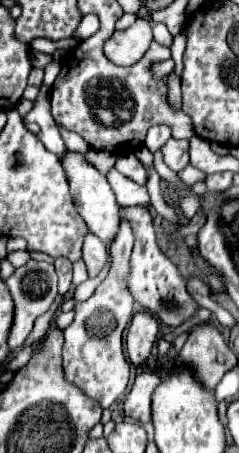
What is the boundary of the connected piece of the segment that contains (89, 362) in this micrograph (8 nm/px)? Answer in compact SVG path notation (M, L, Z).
M122 222L116 240L110 244L112 266L108 276L86 302L76 304L74 322L68 328L64 328L62 358L64 358L66 380L76 384L86 396L98 400L102 408L110 408L122 396L130 378L130 366L122 354L122 332L134 312L134 302L132 302L134 298L126 288L132 244L134 244L134 234L130 222Z

